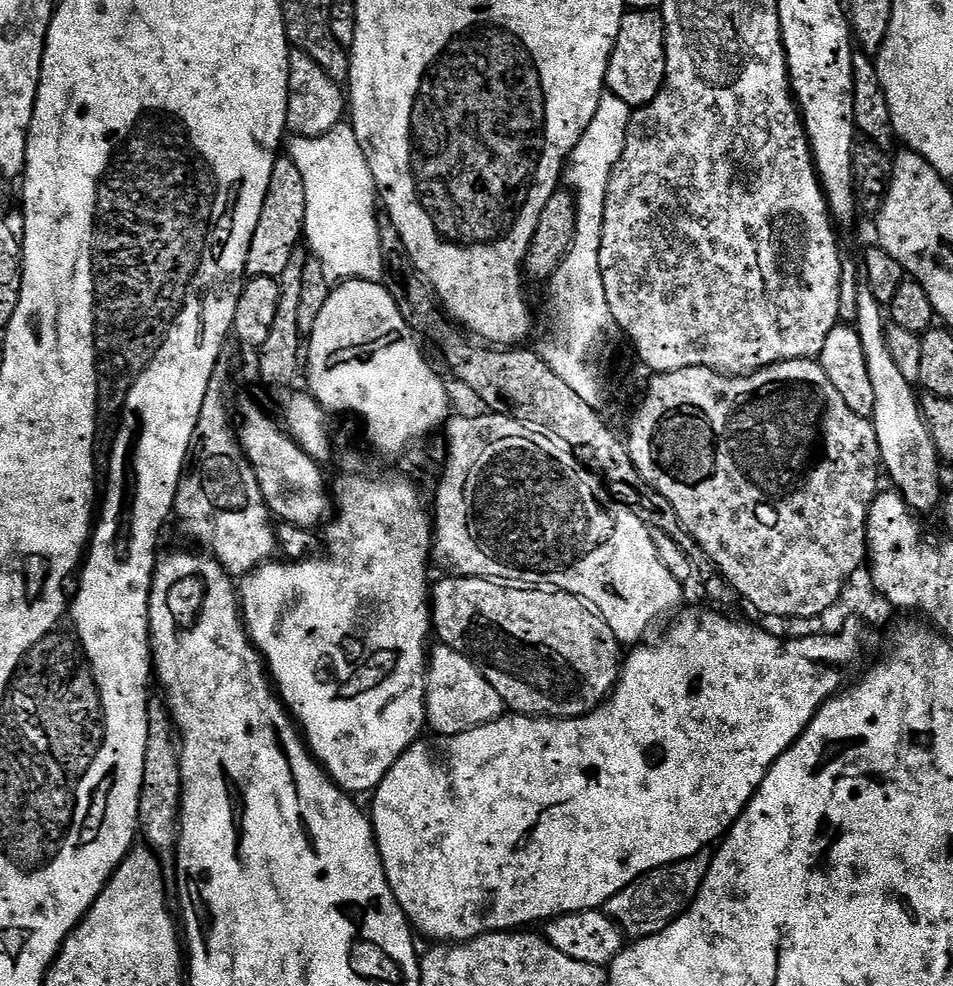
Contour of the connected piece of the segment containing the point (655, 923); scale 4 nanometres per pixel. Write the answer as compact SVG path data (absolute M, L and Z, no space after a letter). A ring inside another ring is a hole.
M705 850L685 860L676 860L672 864L663 864L661 868L650 870L608 899L606 911L609 918L620 925L625 933L633 932L636 938L661 931L695 900L711 865L712 852Z

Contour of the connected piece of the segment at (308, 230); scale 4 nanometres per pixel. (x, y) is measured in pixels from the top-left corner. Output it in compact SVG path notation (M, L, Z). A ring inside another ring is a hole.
M293 135L286 144L286 156L293 160L305 183L305 222L303 239L312 247L311 253L321 263L328 282L345 280L375 280L383 278L382 256L379 253L379 234L382 225L376 221L378 182L372 176L372 165L361 156L306 156L306 136Z

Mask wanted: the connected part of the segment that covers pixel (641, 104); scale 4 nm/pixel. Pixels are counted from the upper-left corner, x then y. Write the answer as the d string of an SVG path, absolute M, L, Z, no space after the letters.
M642 8L621 15L620 29L612 42L612 55L606 61L606 88L633 110L645 108L660 92L666 74L664 18L659 11Z

